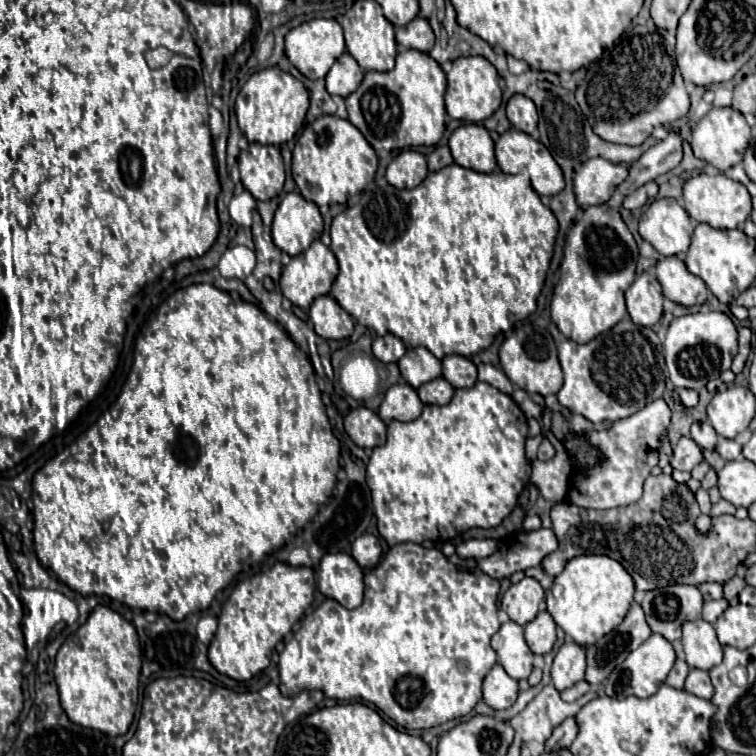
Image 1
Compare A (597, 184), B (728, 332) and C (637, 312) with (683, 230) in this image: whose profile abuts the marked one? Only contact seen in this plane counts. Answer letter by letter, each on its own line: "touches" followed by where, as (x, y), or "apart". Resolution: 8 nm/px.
A: apart
B: apart
C: apart

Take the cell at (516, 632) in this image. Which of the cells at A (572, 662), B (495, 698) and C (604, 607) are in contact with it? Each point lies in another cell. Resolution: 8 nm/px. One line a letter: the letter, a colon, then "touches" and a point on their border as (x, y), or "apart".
A: apart
B: touches (506, 671)
C: apart

